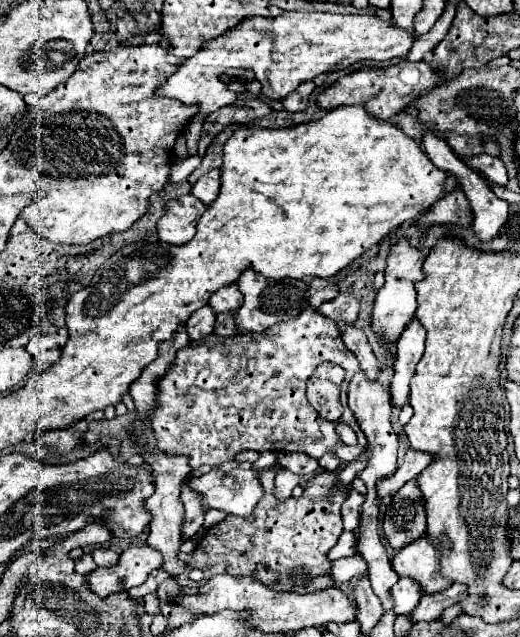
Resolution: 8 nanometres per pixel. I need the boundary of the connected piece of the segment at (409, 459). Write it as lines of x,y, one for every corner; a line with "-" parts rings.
409,450
405,454
405,458
403,458
403,464
391,476
387,476
387,478
383,478
383,480
377,482
377,496
379,496
379,500
385,498
391,492
397,492
405,482
415,480
427,468
429,462
431,462
429,454

